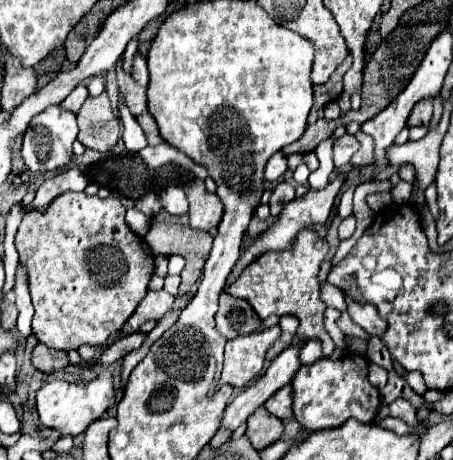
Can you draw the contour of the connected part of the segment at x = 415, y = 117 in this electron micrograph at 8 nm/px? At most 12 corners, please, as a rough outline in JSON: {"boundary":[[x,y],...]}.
{"boundary":[[423,99],[411,111],[407,127],[429,125],[433,99]]}

